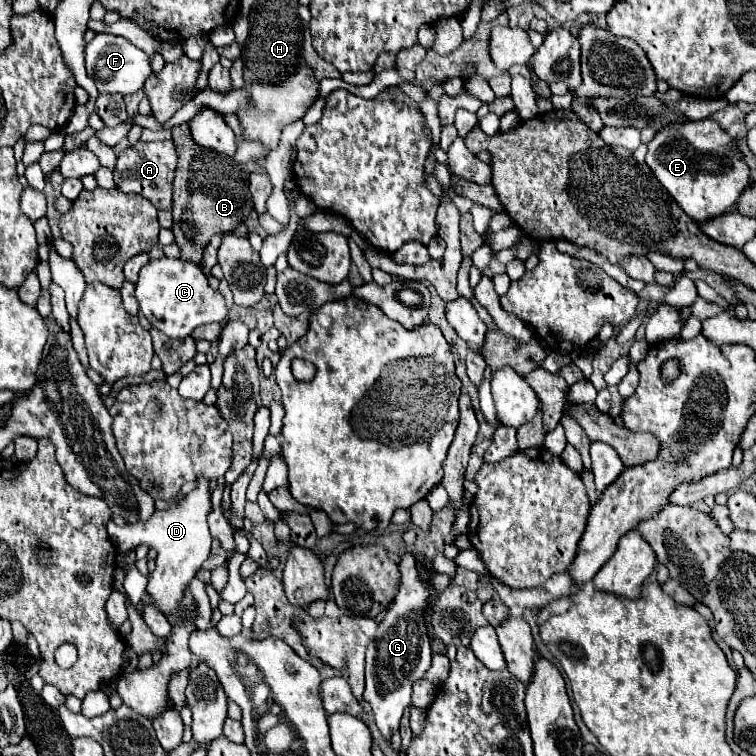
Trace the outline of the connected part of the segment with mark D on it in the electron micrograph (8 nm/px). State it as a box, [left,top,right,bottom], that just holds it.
[108,480,212,616]

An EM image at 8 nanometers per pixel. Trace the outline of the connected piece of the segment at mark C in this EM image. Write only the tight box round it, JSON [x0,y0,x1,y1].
[136,258,228,340]

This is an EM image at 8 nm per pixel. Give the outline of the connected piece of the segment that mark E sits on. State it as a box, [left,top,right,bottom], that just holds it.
[646,118,750,224]

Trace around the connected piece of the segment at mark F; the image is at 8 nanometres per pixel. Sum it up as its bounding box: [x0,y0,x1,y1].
[86,34,152,94]

